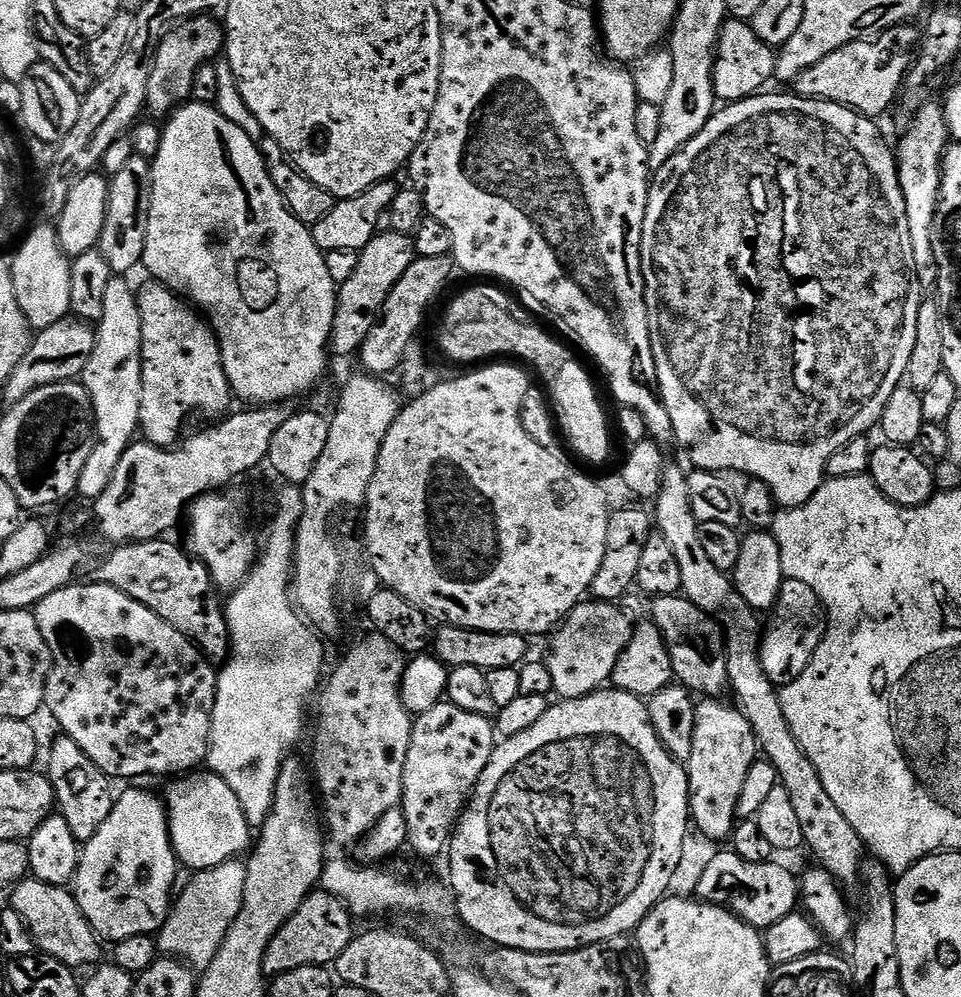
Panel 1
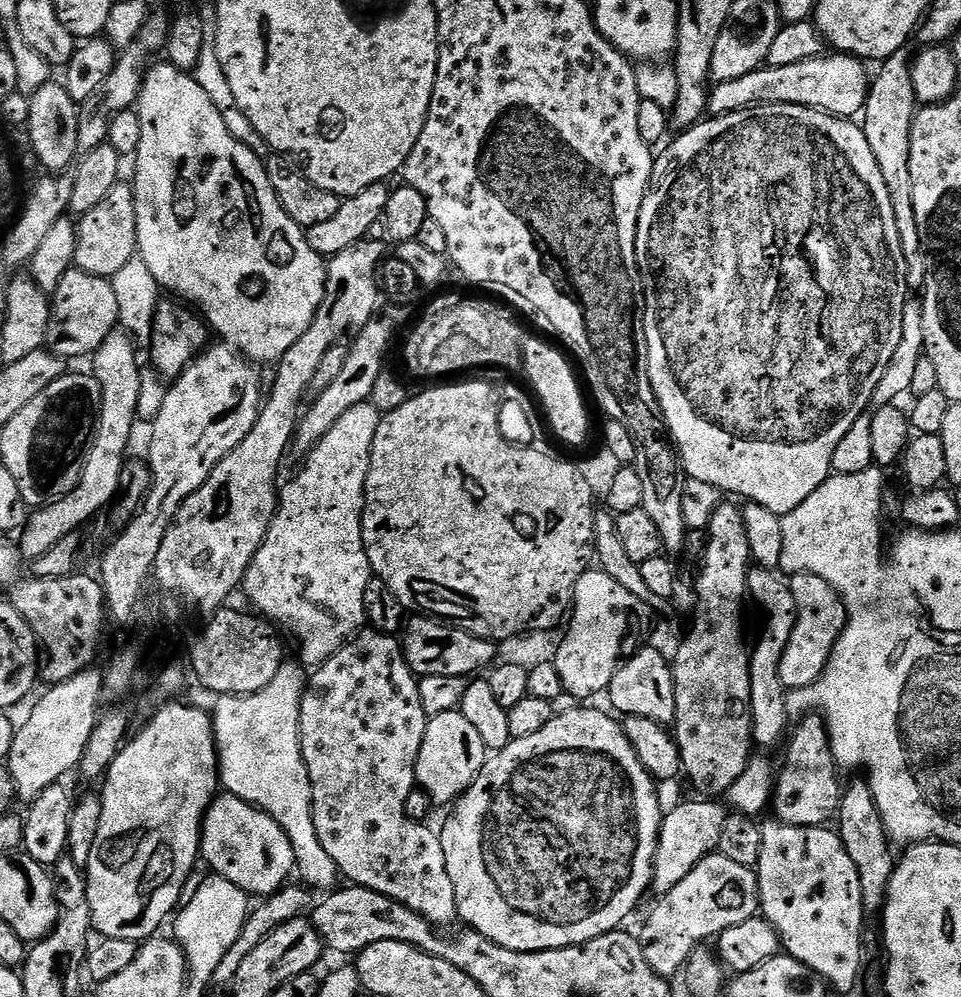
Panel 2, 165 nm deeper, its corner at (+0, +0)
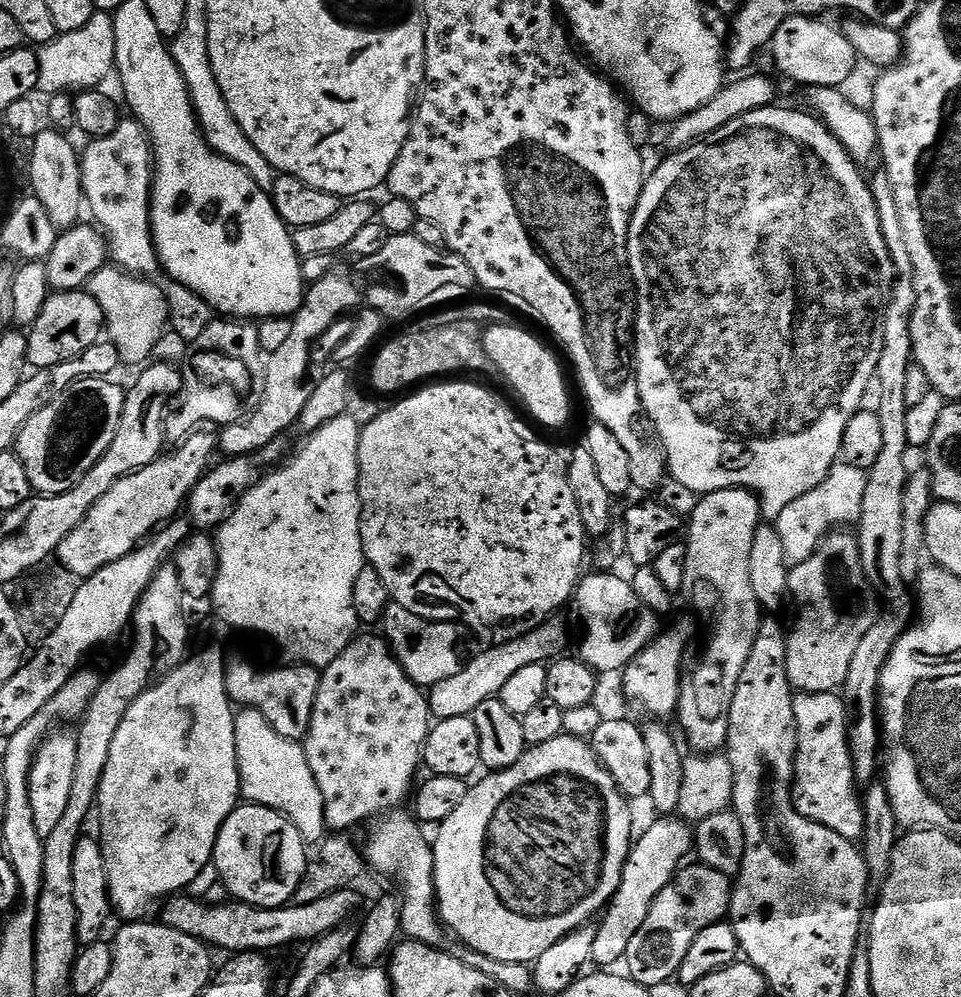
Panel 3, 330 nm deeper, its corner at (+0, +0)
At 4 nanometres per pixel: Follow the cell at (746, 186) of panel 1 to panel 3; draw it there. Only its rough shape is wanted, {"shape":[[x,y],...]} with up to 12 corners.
{"shape":[[824,121],[651,169],[667,475],[775,518],[841,459],[898,270]]}

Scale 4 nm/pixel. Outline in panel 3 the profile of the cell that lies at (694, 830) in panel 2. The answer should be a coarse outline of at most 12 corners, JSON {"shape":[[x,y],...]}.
{"shape":[[656,818],[635,837],[599,917],[591,963],[625,959],[654,898],[689,859],[694,832]]}

